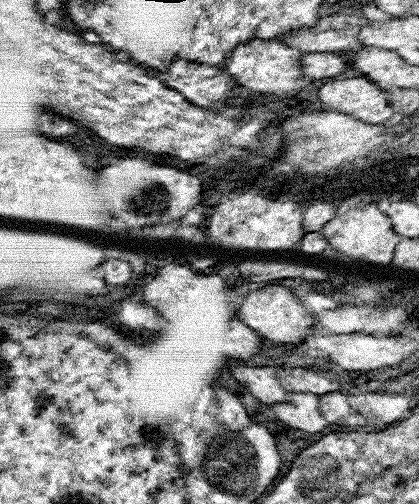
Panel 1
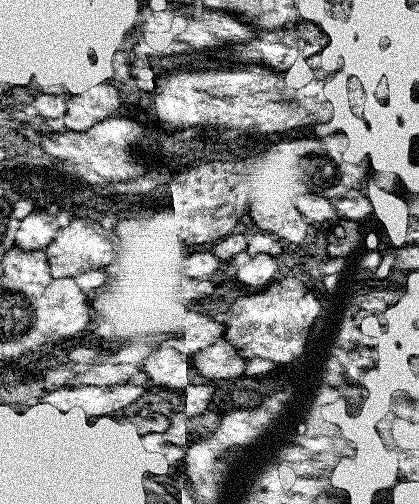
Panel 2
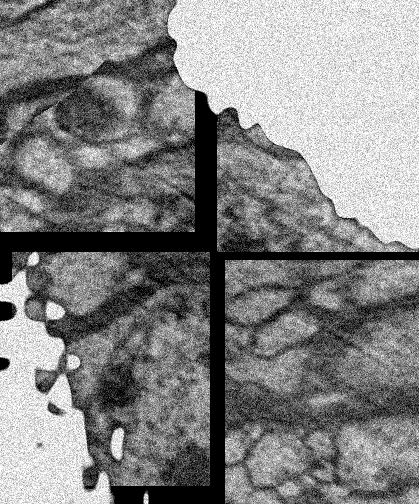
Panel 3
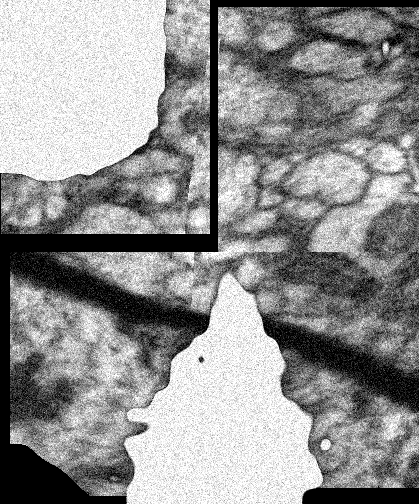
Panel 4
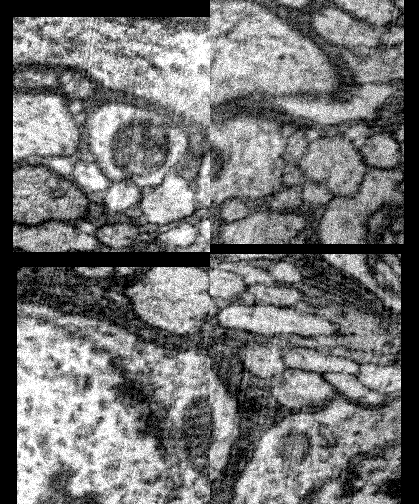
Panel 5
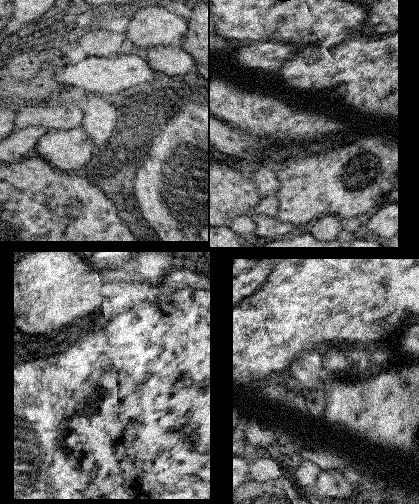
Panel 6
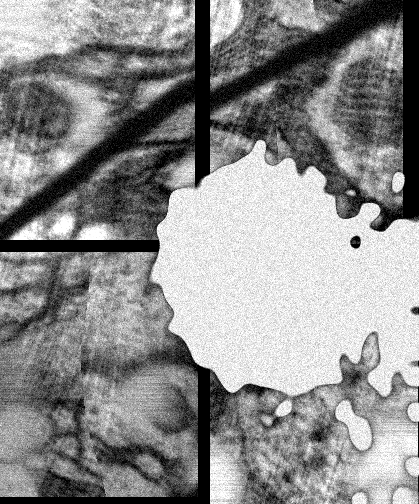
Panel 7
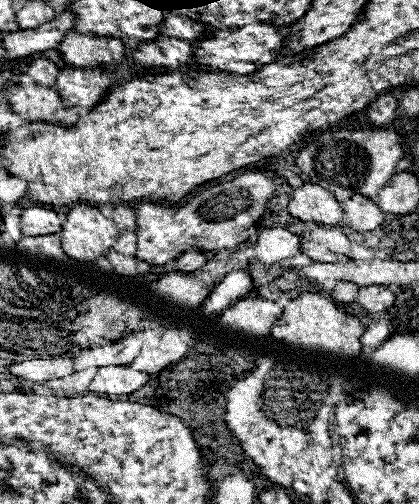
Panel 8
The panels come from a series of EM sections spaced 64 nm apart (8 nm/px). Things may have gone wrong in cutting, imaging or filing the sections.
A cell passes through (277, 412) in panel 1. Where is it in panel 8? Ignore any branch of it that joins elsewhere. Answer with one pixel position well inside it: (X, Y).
(115, 380)

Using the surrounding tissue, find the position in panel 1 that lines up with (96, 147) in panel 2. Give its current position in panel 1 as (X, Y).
(356, 135)

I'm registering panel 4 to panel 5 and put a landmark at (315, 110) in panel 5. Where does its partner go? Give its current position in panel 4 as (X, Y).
(298, 137)

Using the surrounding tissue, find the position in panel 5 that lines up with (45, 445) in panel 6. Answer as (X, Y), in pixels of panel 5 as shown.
(172, 421)

